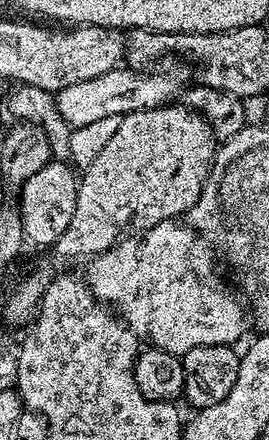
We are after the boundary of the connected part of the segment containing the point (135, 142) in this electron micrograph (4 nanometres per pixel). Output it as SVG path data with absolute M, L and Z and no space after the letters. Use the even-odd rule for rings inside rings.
M181 104L173 105L136 110L124 115L119 128L115 128L115 136L107 140L103 152L99 152L99 156L84 167L77 184L73 219L71 224L67 224L67 232L63 232L55 244L59 257L88 260L95 254L107 252L126 236L155 228L155 224L180 219L180 214L196 207L205 177L213 165L215 130L204 115Z

